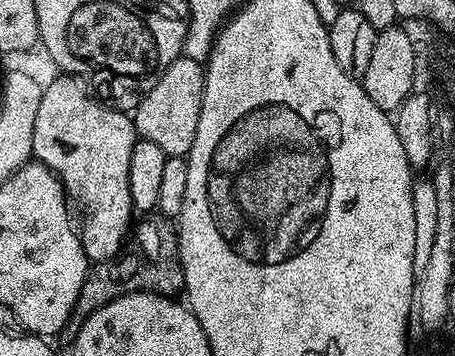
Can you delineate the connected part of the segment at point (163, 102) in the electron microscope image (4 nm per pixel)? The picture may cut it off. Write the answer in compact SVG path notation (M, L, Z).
M184 56L178 57L153 83L151 90L139 100L133 110L136 134L149 143L157 143L169 157L186 157L193 147L197 135L197 119L201 119L201 103L205 91L204 62Z

